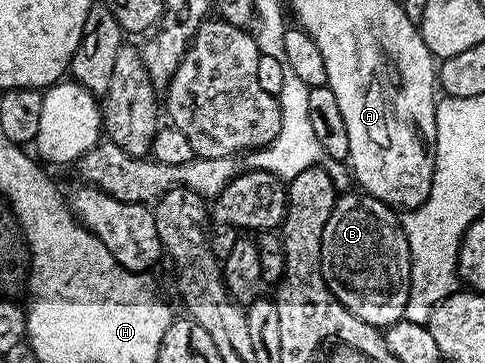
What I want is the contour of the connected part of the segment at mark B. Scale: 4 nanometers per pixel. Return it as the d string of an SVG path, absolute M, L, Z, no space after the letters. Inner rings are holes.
M367 193L355 194L341 194L337 198L330 221L326 221L326 229L322 229L320 268L328 292L347 311L354 313L354 317L358 317L362 322L383 329L404 318L406 301L410 297L412 258L408 248L408 236L398 219L392 216L395 214L388 204Z

